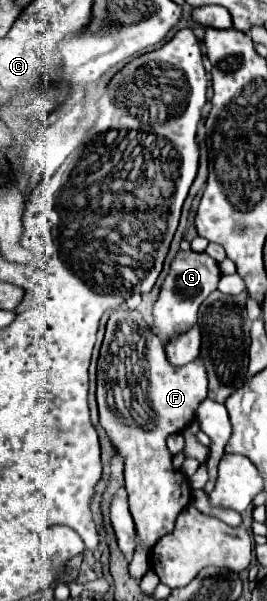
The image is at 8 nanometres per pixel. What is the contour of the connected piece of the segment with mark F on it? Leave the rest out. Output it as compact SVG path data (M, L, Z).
M114 310L106 324L106 336L100 348L98 358L98 410L100 410L100 424L108 432L110 442L124 458L124 478L126 478L126 492L130 502L130 514L136 524L136 550L152 548L162 536L174 530L176 516L188 506L190 502L190 484L188 478L172 468L172 454L166 448L166 438L172 432L182 432L194 418L198 404L206 398L208 378L200 358L194 362L174 368L166 354L164 346L146 326L138 312L130 310Z

